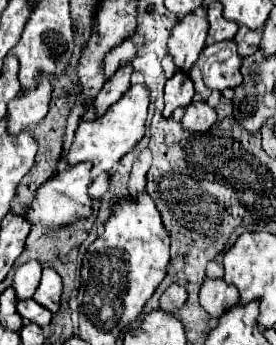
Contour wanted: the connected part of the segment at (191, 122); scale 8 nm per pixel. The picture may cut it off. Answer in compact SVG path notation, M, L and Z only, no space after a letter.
M196 99L186 107L182 125L184 129L190 129L190 131L206 131L216 123L216 119L218 119L216 109L210 107L206 101Z

